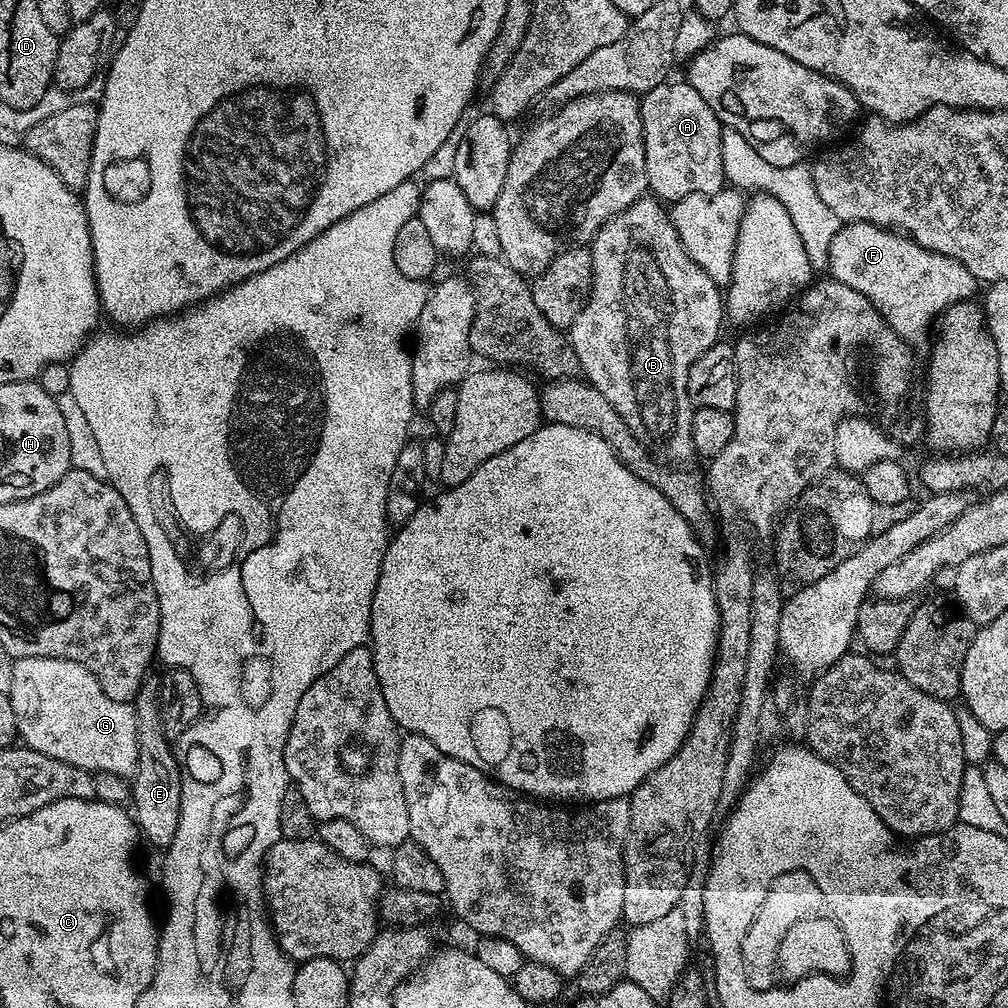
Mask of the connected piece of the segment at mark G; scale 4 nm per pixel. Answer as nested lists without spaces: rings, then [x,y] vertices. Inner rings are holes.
[[[19,658],[14,663],[14,679],[8,691],[18,718],[18,736],[27,747],[38,750],[50,758],[70,762],[70,766],[84,768],[87,772],[109,772],[129,778],[135,776],[138,766],[138,730],[136,709],[131,703],[114,702],[106,698],[100,683],[78,662],[62,658]]]

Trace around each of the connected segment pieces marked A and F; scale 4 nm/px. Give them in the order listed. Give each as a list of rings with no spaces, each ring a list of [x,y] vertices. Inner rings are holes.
[[[672,83],[654,86],[640,100],[644,165],[651,195],[664,202],[675,202],[692,194],[711,196],[726,184],[721,122],[692,84]]]
[[[858,222],[857,224],[845,223],[834,234],[828,251],[826,265],[831,279],[850,286],[850,290],[858,290],[878,310],[878,314],[892,329],[907,343],[919,346],[928,336],[928,331],[933,331],[938,317],[950,306],[963,300],[972,300],[975,297],[978,281],[962,262],[934,250],[926,250],[917,240],[911,240],[899,230],[880,228],[876,224]]]

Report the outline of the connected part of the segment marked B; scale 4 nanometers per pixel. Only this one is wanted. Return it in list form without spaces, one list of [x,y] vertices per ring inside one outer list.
[[[656,198],[636,200],[626,210],[619,212],[613,220],[607,220],[598,230],[596,237],[590,241],[590,251],[592,254],[592,283],[587,289],[584,305],[580,307],[580,312],[574,318],[570,329],[570,343],[578,354],[583,379],[593,384],[598,390],[598,394],[602,394],[602,398],[606,398],[606,402],[610,402],[610,406],[614,406],[614,410],[618,410],[622,422],[626,422],[628,429],[643,444],[648,445],[649,449],[656,451],[657,448],[665,456],[661,456],[665,461],[688,462],[684,460],[693,459],[696,450],[692,441],[694,405],[692,399],[688,397],[688,375],[690,374],[690,366],[694,366],[694,362],[698,358],[702,358],[702,354],[706,354],[706,350],[710,350],[721,339],[720,320],[722,322],[725,319],[725,305],[722,303],[721,289],[710,278],[710,274],[706,274],[706,270],[702,270],[702,266],[695,264],[690,258],[690,254],[686,254],[686,250],[672,225],[671,215],[666,211],[665,205]]]

